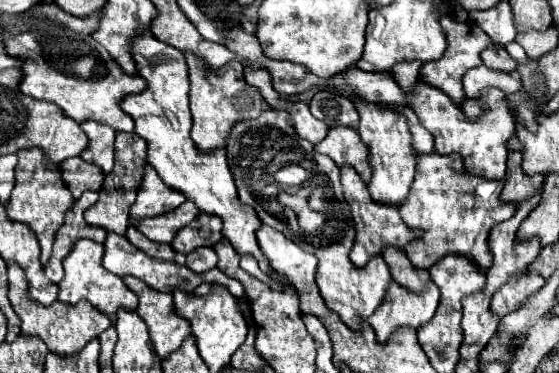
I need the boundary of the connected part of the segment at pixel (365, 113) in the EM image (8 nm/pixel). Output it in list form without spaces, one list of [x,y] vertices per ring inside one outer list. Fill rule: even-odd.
[[[353,97],[355,107],[361,115],[359,135],[369,147],[369,161],[371,161],[371,181],[367,183],[371,197],[379,203],[399,205],[413,183],[415,175],[415,151],[411,147],[411,133],[407,129],[407,119],[393,111],[385,109],[379,103],[367,103],[361,97]]]

